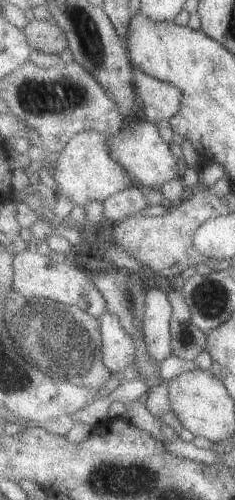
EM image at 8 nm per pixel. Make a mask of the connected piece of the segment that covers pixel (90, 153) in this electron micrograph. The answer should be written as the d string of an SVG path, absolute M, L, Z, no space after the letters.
M84 131L72 137L68 145L59 153L55 165L56 195L66 197L75 206L91 201L103 202L111 195L132 188L134 183L120 163L112 157L108 147L108 134L98 131Z

